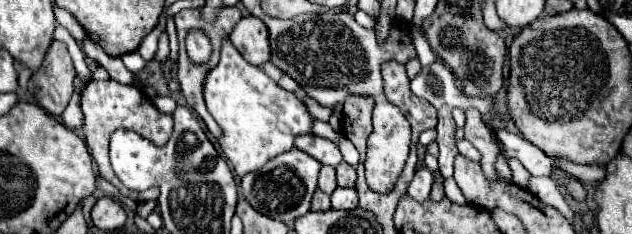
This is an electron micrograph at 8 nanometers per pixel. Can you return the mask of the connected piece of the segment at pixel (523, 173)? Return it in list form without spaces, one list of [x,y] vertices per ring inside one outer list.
[[[511,159],[511,161],[509,161],[509,167],[511,167],[511,171],[513,171],[513,183],[527,189],[529,179],[531,179],[531,173],[529,173],[517,159]]]

